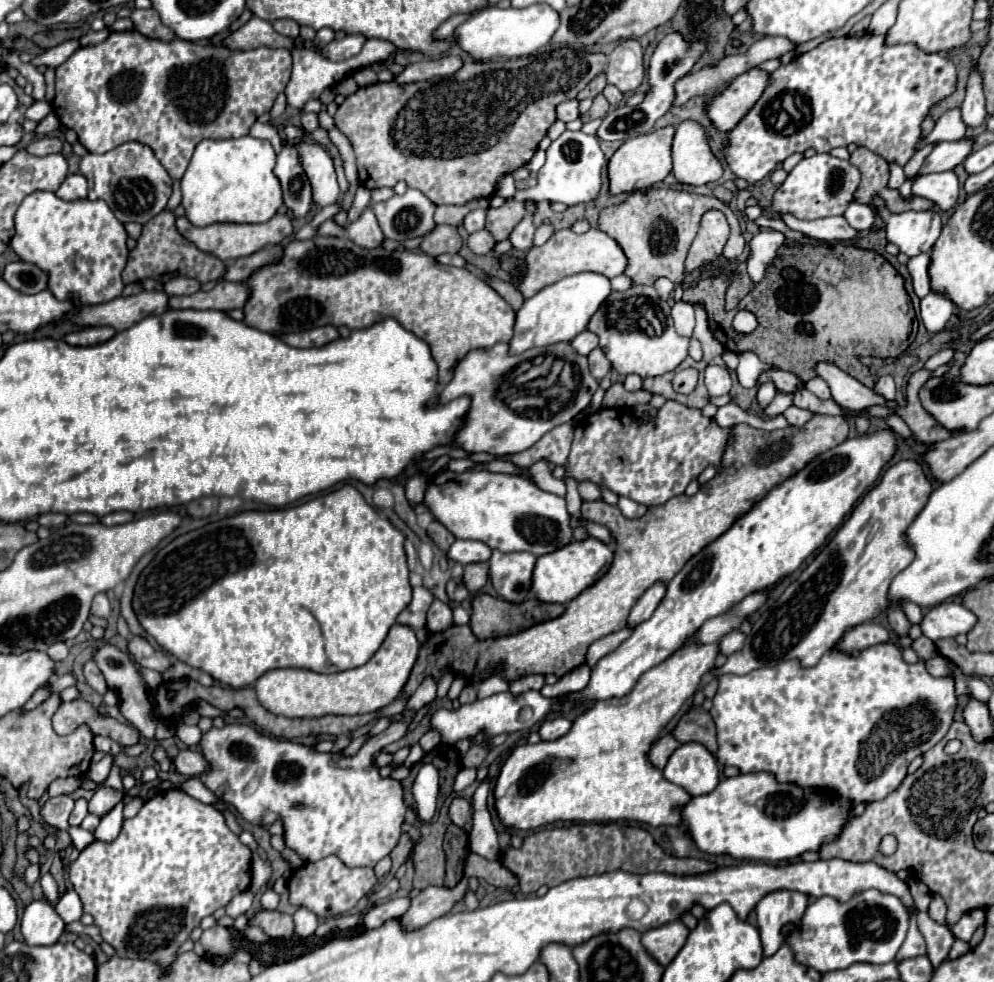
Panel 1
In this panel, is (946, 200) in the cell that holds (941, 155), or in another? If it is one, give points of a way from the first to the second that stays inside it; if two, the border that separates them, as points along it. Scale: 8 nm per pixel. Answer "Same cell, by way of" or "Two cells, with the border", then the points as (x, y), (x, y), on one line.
Two cells, with the border (913, 181), (916, 181), (918, 178), (920, 178), (921, 175), (953, 170)

